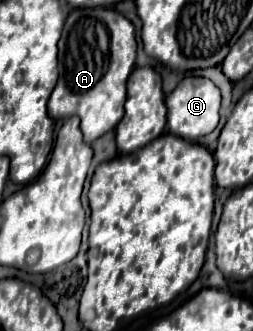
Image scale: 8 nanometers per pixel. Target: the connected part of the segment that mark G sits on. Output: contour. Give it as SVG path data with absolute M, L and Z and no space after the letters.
M186 76L178 86L166 96L168 106L168 130L180 138L196 140L200 136L210 134L218 126L218 110L220 110L220 92L218 88L202 78L202 76Z

